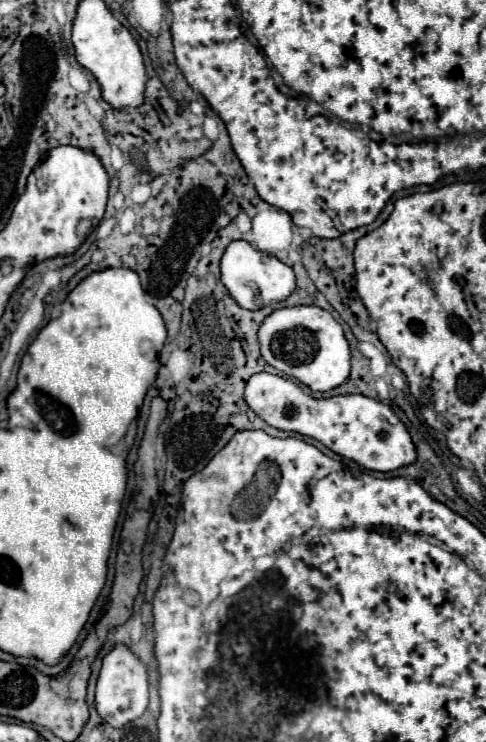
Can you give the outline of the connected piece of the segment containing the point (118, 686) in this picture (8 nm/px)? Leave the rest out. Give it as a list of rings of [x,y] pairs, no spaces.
[[[116,645],[102,663],[96,685],[96,711],[110,725],[128,725],[148,707],[148,677],[144,663],[126,647]]]

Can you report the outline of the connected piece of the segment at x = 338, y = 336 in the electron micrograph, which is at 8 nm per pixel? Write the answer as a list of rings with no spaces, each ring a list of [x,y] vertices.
[[[316,305],[284,307],[274,311],[258,331],[262,357],[286,373],[308,385],[312,391],[332,391],[342,385],[350,375],[350,347],[344,337],[342,325],[324,309]]]

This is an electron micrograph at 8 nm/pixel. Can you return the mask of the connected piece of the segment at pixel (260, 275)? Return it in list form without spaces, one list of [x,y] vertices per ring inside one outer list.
[[[232,241],[222,257],[222,283],[230,291],[230,295],[236,299],[236,303],[244,309],[256,311],[262,309],[274,301],[286,301],[288,295],[296,287],[294,271],[278,261],[276,257],[262,253],[254,249],[246,241]]]

